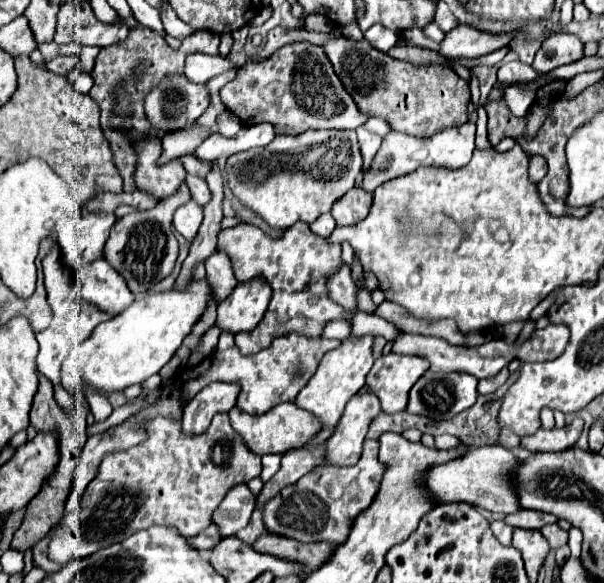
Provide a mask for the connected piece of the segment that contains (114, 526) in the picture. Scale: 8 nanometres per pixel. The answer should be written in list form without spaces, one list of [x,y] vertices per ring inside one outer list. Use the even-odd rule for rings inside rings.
[[[217,414],[207,428],[205,434],[191,436],[181,430],[181,420],[171,418],[153,418],[151,422],[143,422],[143,428],[147,430],[147,440],[139,446],[131,446],[121,452],[109,452],[103,456],[99,464],[97,476],[89,482],[79,510],[73,514],[67,514],[63,522],[59,524],[57,532],[51,534],[47,544],[47,556],[53,562],[59,562],[61,566],[69,564],[71,560],[87,558],[89,554],[107,548],[109,544],[115,544],[115,540],[123,540],[137,530],[161,524],[161,526],[173,526],[177,528],[183,538],[191,538],[199,532],[203,532],[211,524],[211,514],[217,510],[221,500],[225,498],[227,490],[249,482],[251,478],[261,474],[261,456],[253,454],[243,438],[231,428],[227,414]]]

